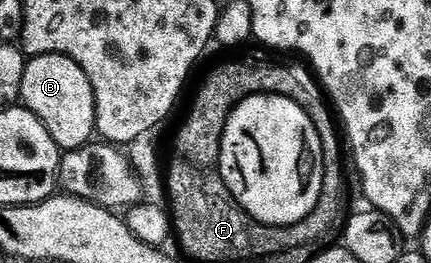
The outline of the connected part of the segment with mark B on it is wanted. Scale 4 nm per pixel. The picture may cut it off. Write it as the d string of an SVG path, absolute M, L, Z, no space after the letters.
M48 53L26 60L20 104L29 109L47 127L62 151L79 150L94 140L97 127L95 95L87 71L63 55Z

